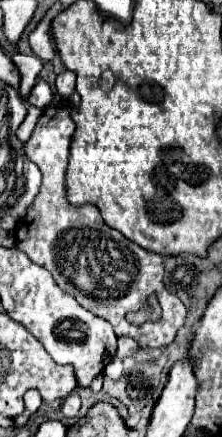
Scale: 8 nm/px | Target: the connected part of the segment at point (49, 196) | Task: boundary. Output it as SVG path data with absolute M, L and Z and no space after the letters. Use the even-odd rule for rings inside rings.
M47 106L31 138L25 142L25 154L39 166L43 182L27 216L17 222L17 248L21 248L35 264L47 268L61 290L71 294L83 308L89 308L97 316L111 322L115 336L131 336L141 350L167 346L175 340L177 330L185 324L187 308L163 284L163 256L143 250L135 242L127 240L121 232L109 228L103 222L97 206L73 206L67 202L65 174L75 128L77 124L71 116L71 106ZM149 292L155 292L157 300L161 302L161 320L145 322L143 326L129 324L125 314L139 310L141 298L147 298Z

